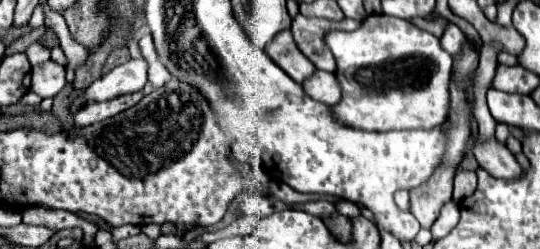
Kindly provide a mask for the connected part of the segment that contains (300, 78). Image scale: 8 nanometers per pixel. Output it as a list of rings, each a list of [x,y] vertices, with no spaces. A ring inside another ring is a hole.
[[[290,30],[280,32],[264,50],[298,84],[302,84],[316,72],[314,64],[310,64],[310,60],[306,60],[306,56],[298,52],[298,46],[294,44]]]

